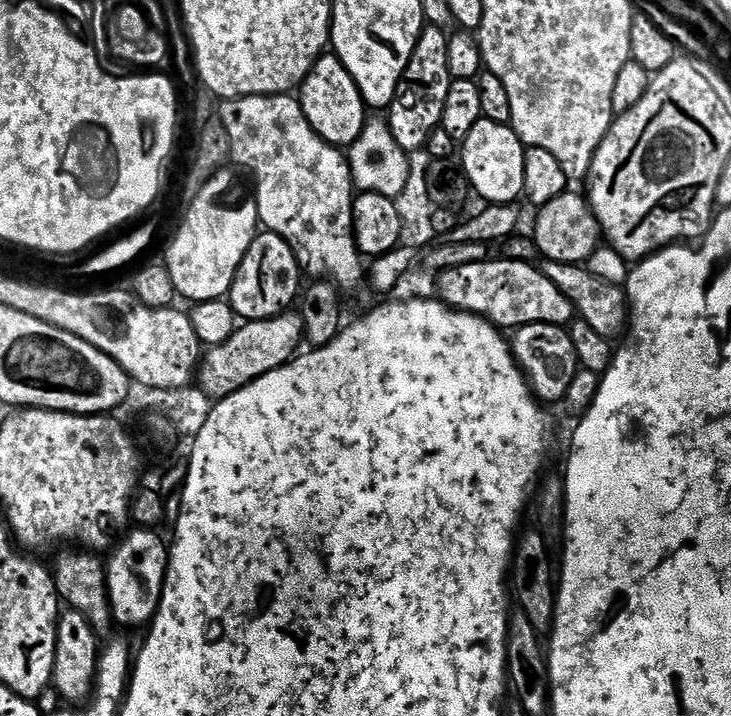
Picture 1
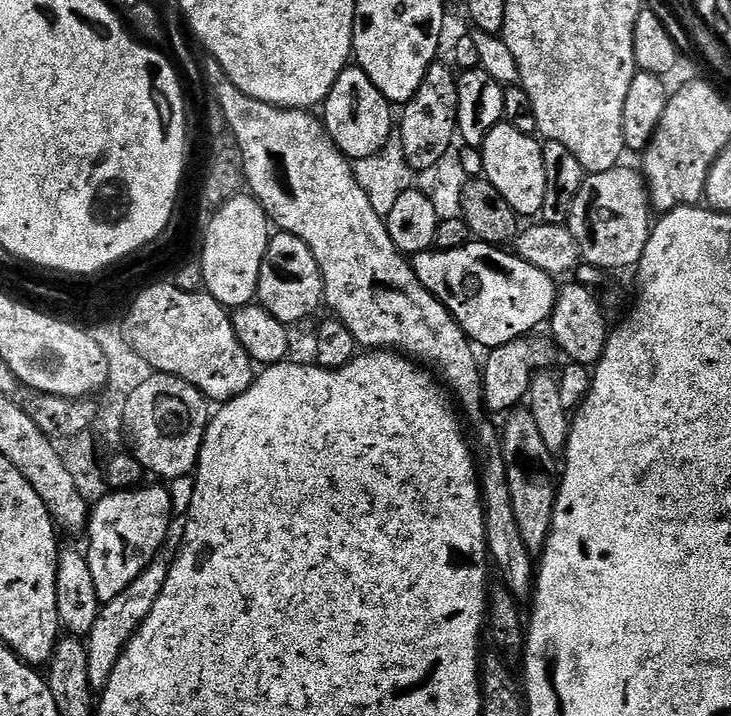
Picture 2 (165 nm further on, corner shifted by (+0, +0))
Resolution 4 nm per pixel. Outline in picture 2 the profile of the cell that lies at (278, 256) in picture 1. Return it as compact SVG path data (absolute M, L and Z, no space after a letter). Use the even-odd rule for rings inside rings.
M288 232L273 233L269 237L262 268L259 270L257 303L285 326L293 326L317 310L319 304L323 303L323 294L324 280L309 247Z

